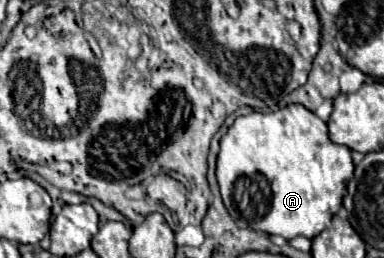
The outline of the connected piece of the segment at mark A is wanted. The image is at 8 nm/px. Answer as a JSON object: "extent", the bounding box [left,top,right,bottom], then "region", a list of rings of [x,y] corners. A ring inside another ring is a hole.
{"extent":[217,104,351,240],"region":[[[289,104],[269,114],[253,112],[247,116],[239,116],[221,138],[217,180],[225,208],[235,220],[243,220],[249,228],[267,234],[279,234],[285,240],[293,240],[295,236],[313,238],[321,234],[341,208],[343,196],[347,194],[347,182],[351,178],[351,150],[347,146],[331,142],[327,124],[301,104]]]}

